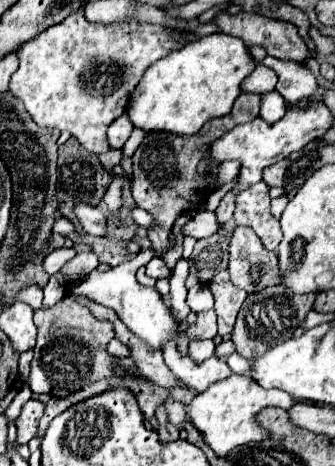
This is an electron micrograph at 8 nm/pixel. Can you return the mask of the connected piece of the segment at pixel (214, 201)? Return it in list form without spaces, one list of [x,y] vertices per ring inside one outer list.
[[[238,177],[235,178],[232,182],[228,183],[227,185],[221,187],[220,189],[216,190],[215,192],[211,193],[208,198],[206,199],[205,210],[206,211],[215,211],[219,206],[222,198],[225,194],[230,191],[238,181]]]

